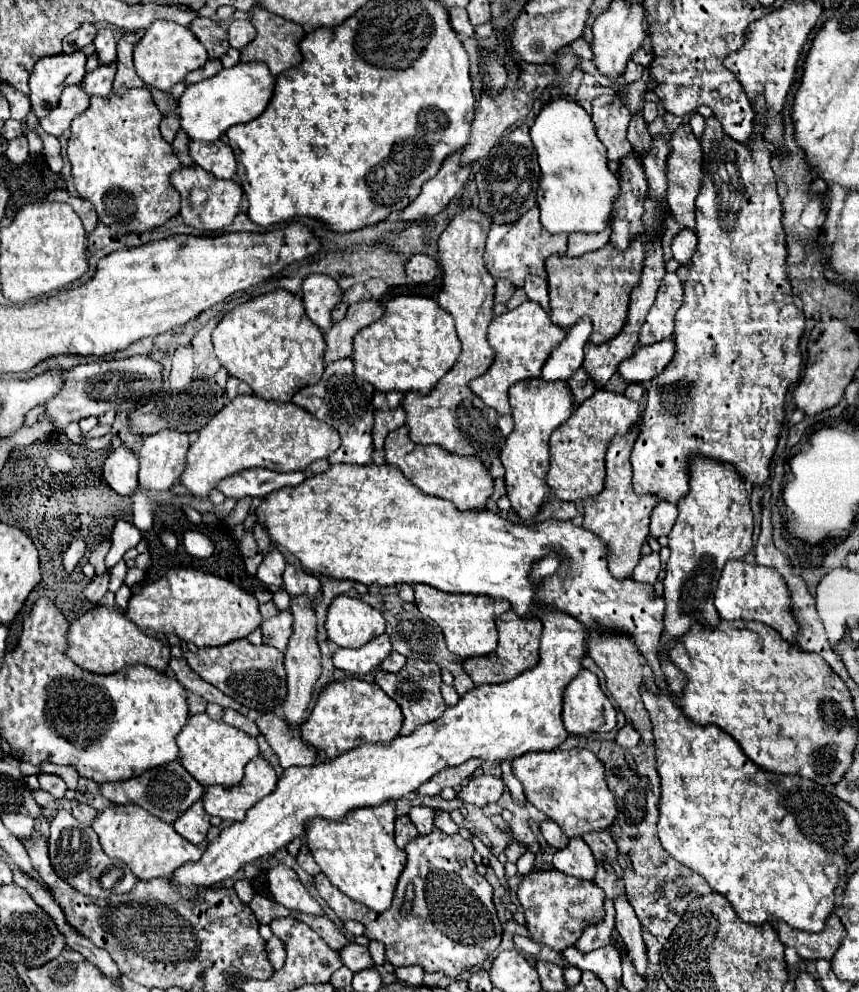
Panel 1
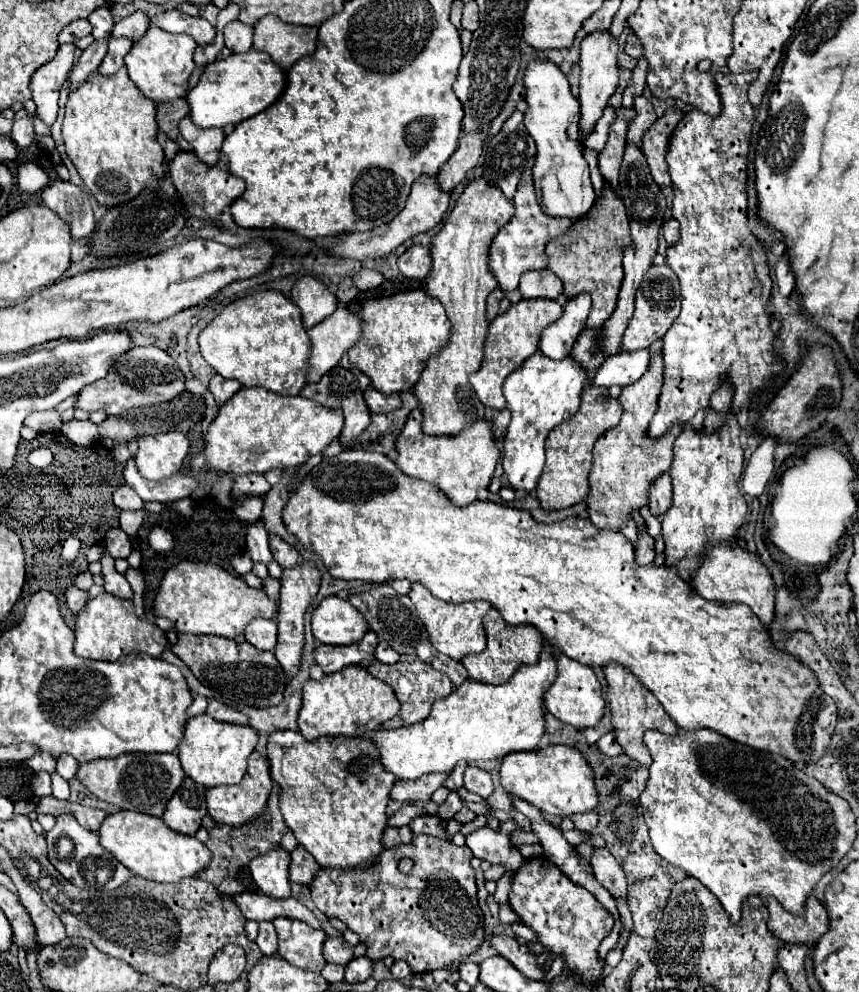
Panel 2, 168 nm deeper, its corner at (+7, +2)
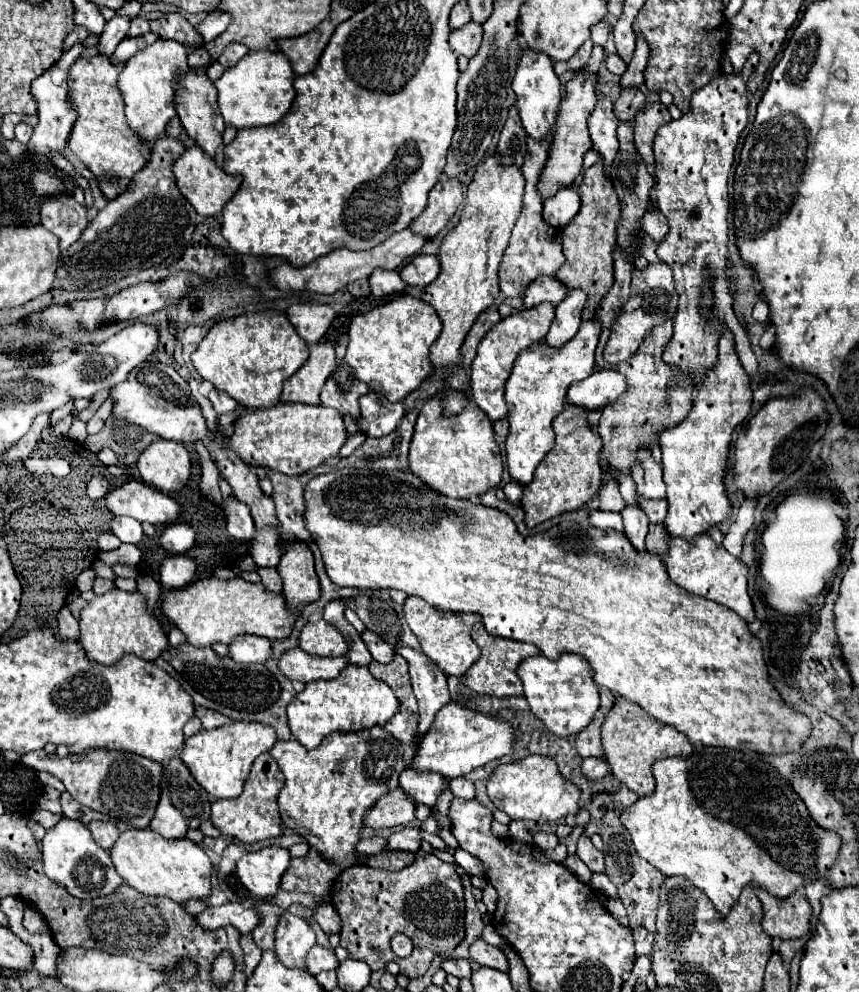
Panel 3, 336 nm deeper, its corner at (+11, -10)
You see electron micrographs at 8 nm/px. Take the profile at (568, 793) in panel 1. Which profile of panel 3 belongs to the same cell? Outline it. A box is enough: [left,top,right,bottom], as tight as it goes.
[487,756,579,822]

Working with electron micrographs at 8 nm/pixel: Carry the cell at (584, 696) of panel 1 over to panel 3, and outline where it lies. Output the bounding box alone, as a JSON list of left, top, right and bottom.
[519,654,599,738]

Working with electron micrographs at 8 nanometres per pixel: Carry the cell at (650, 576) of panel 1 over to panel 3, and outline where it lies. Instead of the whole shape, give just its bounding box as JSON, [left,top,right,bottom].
[621,506,649,554]

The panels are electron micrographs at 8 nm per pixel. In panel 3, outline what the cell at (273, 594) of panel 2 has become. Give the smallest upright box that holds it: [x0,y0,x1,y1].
[259,568,281,594]

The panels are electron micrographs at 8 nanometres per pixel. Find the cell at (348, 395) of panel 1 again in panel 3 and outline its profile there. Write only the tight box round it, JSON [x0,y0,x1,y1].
[321,346,369,420]

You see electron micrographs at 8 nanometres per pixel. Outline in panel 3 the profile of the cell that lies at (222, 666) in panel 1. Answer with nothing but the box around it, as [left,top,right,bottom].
[161,644,281,720]

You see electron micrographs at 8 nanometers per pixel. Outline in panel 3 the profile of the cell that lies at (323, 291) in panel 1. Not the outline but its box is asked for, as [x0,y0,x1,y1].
[287,302,335,344]

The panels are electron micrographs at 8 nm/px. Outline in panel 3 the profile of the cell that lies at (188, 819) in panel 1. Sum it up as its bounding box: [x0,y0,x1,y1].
[151,758,211,840]

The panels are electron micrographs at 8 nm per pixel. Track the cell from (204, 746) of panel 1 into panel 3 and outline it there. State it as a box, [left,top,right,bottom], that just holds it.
[181,722,277,798]

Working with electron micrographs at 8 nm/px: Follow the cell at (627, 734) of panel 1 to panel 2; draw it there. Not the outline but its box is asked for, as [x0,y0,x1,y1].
[597,732,623,756]

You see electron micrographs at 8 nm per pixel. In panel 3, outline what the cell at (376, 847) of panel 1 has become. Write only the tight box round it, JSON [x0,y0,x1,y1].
[269,726,405,870]

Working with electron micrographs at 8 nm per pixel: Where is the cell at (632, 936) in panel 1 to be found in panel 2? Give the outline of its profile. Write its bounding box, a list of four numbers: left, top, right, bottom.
[591,848,627,896]

